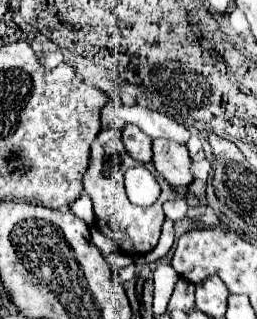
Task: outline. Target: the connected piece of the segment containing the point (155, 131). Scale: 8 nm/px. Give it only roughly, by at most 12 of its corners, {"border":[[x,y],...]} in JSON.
{"border":[[127,105],[119,115],[151,139],[183,145],[189,131],[159,111]]}

